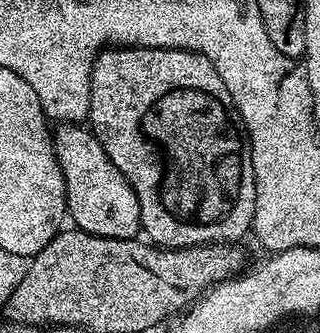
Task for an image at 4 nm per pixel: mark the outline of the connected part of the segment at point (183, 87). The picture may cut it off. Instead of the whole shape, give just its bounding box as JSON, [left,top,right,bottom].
[88,47,256,249]

